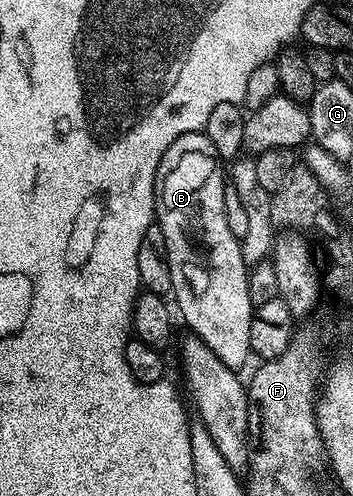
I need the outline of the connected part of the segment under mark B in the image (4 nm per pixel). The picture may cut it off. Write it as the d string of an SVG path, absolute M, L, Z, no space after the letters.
M197 132L178 136L178 140L170 144L170 148L164 149L164 155L158 164L155 221L162 228L162 236L166 236L166 256L172 277L171 297L176 298L175 309L178 314L180 309L185 324L192 329L189 331L204 342L214 357L230 369L239 371L240 365L252 354L250 320L254 307L250 292L247 291L250 266L240 251L240 239L234 236L234 232L230 232L230 224L226 220L226 170L220 166L223 166L222 160L207 134Z

